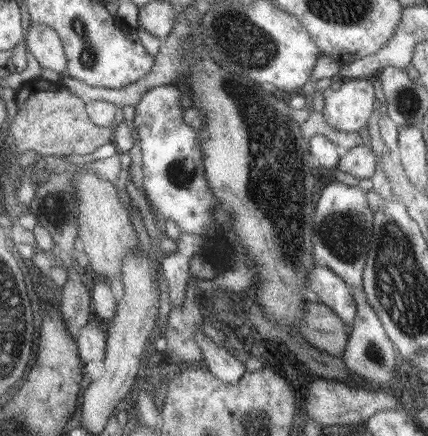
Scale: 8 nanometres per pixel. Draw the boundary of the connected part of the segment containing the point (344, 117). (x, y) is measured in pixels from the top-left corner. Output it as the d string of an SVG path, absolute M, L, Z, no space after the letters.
M348 79L338 90L324 90L322 114L328 126L340 132L368 127L374 110L374 90L372 80L368 79Z

